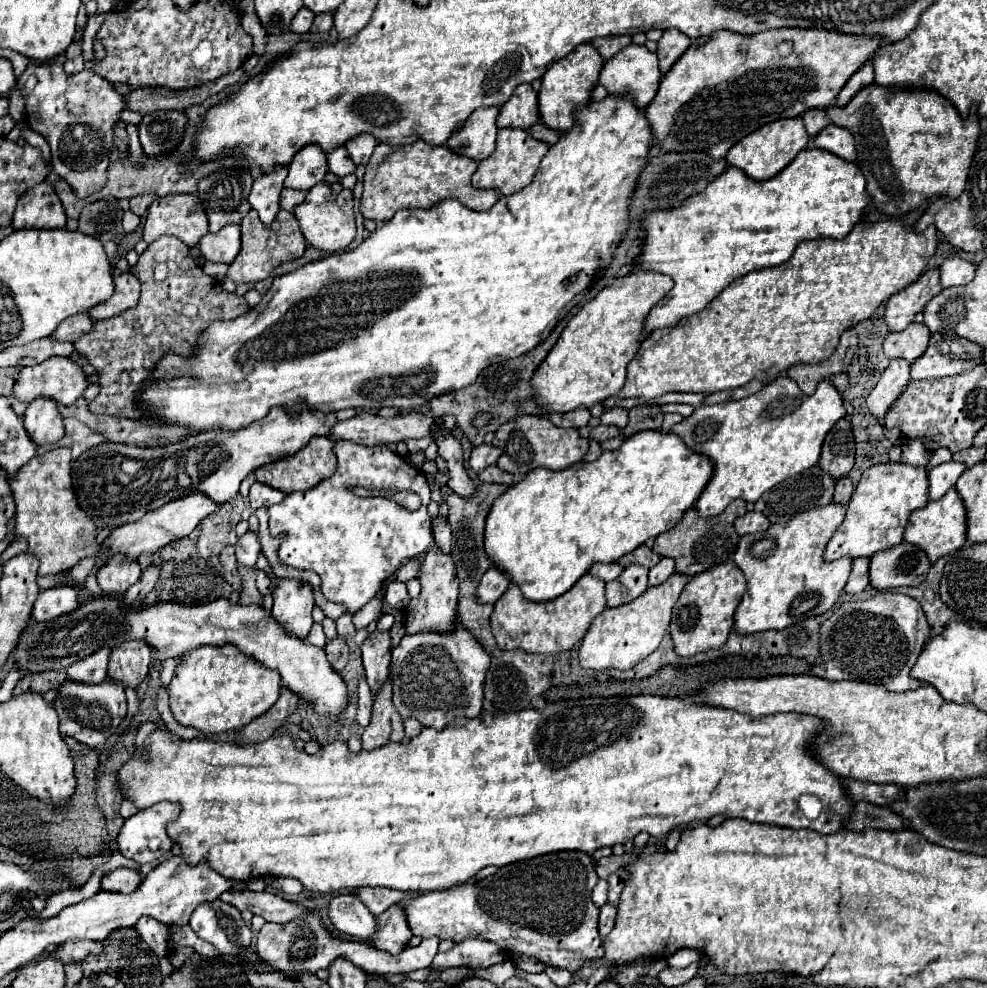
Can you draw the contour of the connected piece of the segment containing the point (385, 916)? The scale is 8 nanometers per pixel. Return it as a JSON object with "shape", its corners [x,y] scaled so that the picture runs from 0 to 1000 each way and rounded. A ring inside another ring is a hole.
{"shape":[[[397,916],[381,930],[383,930],[381,932],[383,940],[381,940],[381,944],[377,944],[373,954],[395,967],[407,965],[413,959],[413,952],[417,950],[417,942],[411,934],[409,920],[405,916]]]}

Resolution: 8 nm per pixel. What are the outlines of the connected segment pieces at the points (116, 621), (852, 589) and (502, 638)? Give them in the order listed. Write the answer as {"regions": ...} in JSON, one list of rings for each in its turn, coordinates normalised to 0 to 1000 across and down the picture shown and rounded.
{"regions":[[[[97,604],[83,610],[73,620],[59,624],[57,629],[49,629],[49,633],[32,629],[18,645],[16,657],[12,659],[12,671],[20,679],[61,679],[69,677],[81,667],[87,667],[103,655],[118,655],[124,649],[134,647],[148,649],[158,659],[158,669],[180,665],[205,653],[237,653],[263,673],[280,677],[292,697],[318,712],[320,722],[342,724],[351,718],[351,693],[347,685],[334,675],[326,657],[314,653],[310,647],[306,649],[302,645],[296,645],[296,641],[276,629],[276,622],[270,620],[265,612],[239,612],[227,604],[197,614],[178,608],[160,608],[156,612],[130,614],[118,604]]],[[[871,564],[871,566],[865,566],[865,572],[863,572],[863,580],[861,580],[861,586],[855,594],[857,600],[861,602],[867,602],[867,600],[873,600],[879,592],[881,592],[881,584],[879,584],[879,574],[881,574],[881,566],[879,564]]],[[[594,580],[584,588],[584,592],[553,610],[541,610],[531,606],[527,596],[519,590],[513,600],[501,610],[501,620],[496,624],[496,635],[507,657],[531,657],[535,661],[569,661],[571,657],[586,655],[596,633],[604,622],[614,616],[612,588]]]]}

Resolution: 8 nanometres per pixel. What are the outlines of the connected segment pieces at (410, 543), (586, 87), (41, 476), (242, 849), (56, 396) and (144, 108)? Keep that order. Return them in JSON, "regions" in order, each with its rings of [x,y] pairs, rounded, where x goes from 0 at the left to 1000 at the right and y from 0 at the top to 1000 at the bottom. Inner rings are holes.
{"regions":[[[[340,446],[338,459],[342,463],[342,475],[332,487],[326,487],[308,499],[294,499],[286,509],[272,513],[274,541],[290,541],[282,556],[286,570],[298,576],[322,580],[328,604],[338,610],[349,610],[355,620],[361,620],[381,604],[389,588],[409,568],[426,564],[438,552],[438,525],[433,513],[437,497],[432,482],[419,473],[421,479],[417,479],[417,495],[427,505],[424,517],[411,517],[397,505],[389,503],[361,503],[355,495],[365,487],[373,487],[375,473],[371,471],[387,473],[391,469],[403,471],[403,475],[417,473],[393,452],[369,452],[357,446]]],[[[586,46],[575,58],[563,62],[549,78],[549,88],[545,94],[545,112],[547,112],[547,120],[551,122],[551,127],[555,127],[557,131],[563,131],[565,135],[573,135],[575,131],[580,131],[582,127],[582,110],[584,106],[592,106],[598,102],[598,94],[602,90],[602,86],[606,84],[606,76],[610,70],[612,62],[606,56],[606,52],[598,46]]],[[[59,452],[45,461],[36,461],[14,485],[8,485],[8,491],[16,507],[16,541],[28,546],[28,558],[41,568],[39,582],[73,576],[77,568],[93,564],[93,560],[101,556],[101,550],[97,550],[99,533],[77,507],[71,481],[71,454]]],[[[644,703],[644,705],[596,705],[596,707],[575,707],[575,710],[561,710],[555,712],[551,718],[531,718],[521,722],[494,722],[488,720],[480,728],[470,730],[456,730],[466,734],[452,734],[448,740],[438,736],[430,736],[428,742],[415,748],[413,754],[407,752],[391,752],[377,760],[355,762],[351,752],[338,750],[334,754],[324,756],[322,762],[312,764],[310,760],[302,760],[298,756],[298,748],[294,744],[278,744],[272,750],[259,754],[239,754],[231,750],[213,750],[197,746],[193,750],[180,748],[168,738],[154,740],[146,750],[146,762],[136,760],[136,764],[122,776],[120,780],[120,797],[124,805],[138,815],[138,819],[150,819],[160,811],[182,813],[184,821],[182,827],[168,835],[168,841],[176,853],[182,855],[186,869],[193,876],[201,876],[203,871],[211,871],[211,876],[229,890],[235,892],[253,892],[257,888],[298,888],[306,892],[308,900],[336,904],[344,900],[363,900],[363,898],[393,898],[403,902],[446,902],[478,890],[486,880],[494,876],[511,878],[523,871],[547,867],[553,863],[563,861],[592,861],[600,865],[604,859],[624,853],[634,853],[642,849],[646,843],[657,841],[661,847],[669,847],[679,843],[683,837],[697,835],[705,829],[715,831],[723,825],[738,825],[738,827],[752,827],[764,833],[776,833],[786,837],[804,837],[804,839],[825,839],[829,843],[847,843],[853,839],[855,827],[859,827],[859,817],[863,811],[857,807],[857,801],[851,795],[851,786],[839,780],[831,770],[821,762],[819,750],[833,734],[827,726],[811,724],[811,722],[786,722],[776,726],[760,726],[756,722],[748,722],[742,718],[727,718],[727,716],[713,716],[695,712],[685,705],[661,705],[661,703]],[[811,805],[827,805],[833,811],[833,823],[829,829],[819,829],[809,819]]],[[[51,361],[32,371],[24,371],[14,388],[14,402],[30,408],[36,402],[55,404],[61,410],[73,410],[83,402],[89,384],[83,371],[69,361]]],[[[244,68],[233,76],[227,76],[215,84],[207,84],[190,92],[170,92],[170,90],[160,90],[160,88],[140,90],[128,98],[128,108],[132,112],[142,112],[142,114],[154,114],[162,110],[188,110],[193,106],[209,102],[217,94],[223,94],[227,88],[241,84],[247,75],[248,72]]]]}

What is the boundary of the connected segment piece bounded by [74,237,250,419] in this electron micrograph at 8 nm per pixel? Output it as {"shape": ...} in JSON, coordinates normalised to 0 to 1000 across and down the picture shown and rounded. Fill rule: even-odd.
{"shape":[[[162,240],[160,244],[150,248],[150,252],[142,258],[140,268],[132,270],[132,274],[142,282],[144,286],[144,299],[138,311],[105,325],[97,325],[95,331],[83,339],[79,345],[75,345],[75,353],[91,365],[91,369],[99,378],[99,390],[101,398],[95,406],[89,408],[89,414],[97,420],[122,420],[130,424],[142,424],[146,422],[146,412],[140,406],[140,398],[144,394],[144,388],[148,388],[158,373],[162,361],[166,357],[178,357],[180,361],[195,361],[197,353],[201,349],[203,337],[215,327],[215,325],[233,325],[253,315],[253,309],[247,301],[241,301],[237,297],[231,297],[225,293],[225,288],[209,278],[205,270],[199,268],[199,264],[193,258],[193,252],[178,240]]]}

